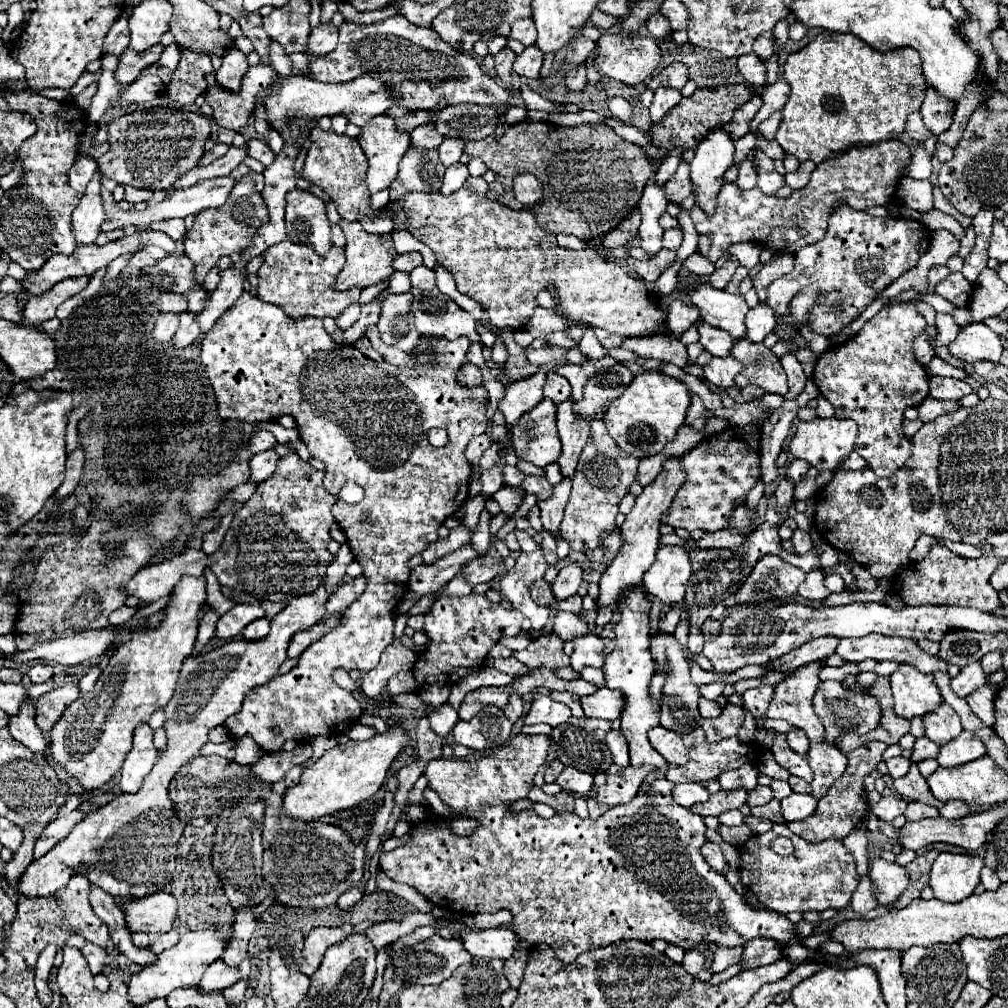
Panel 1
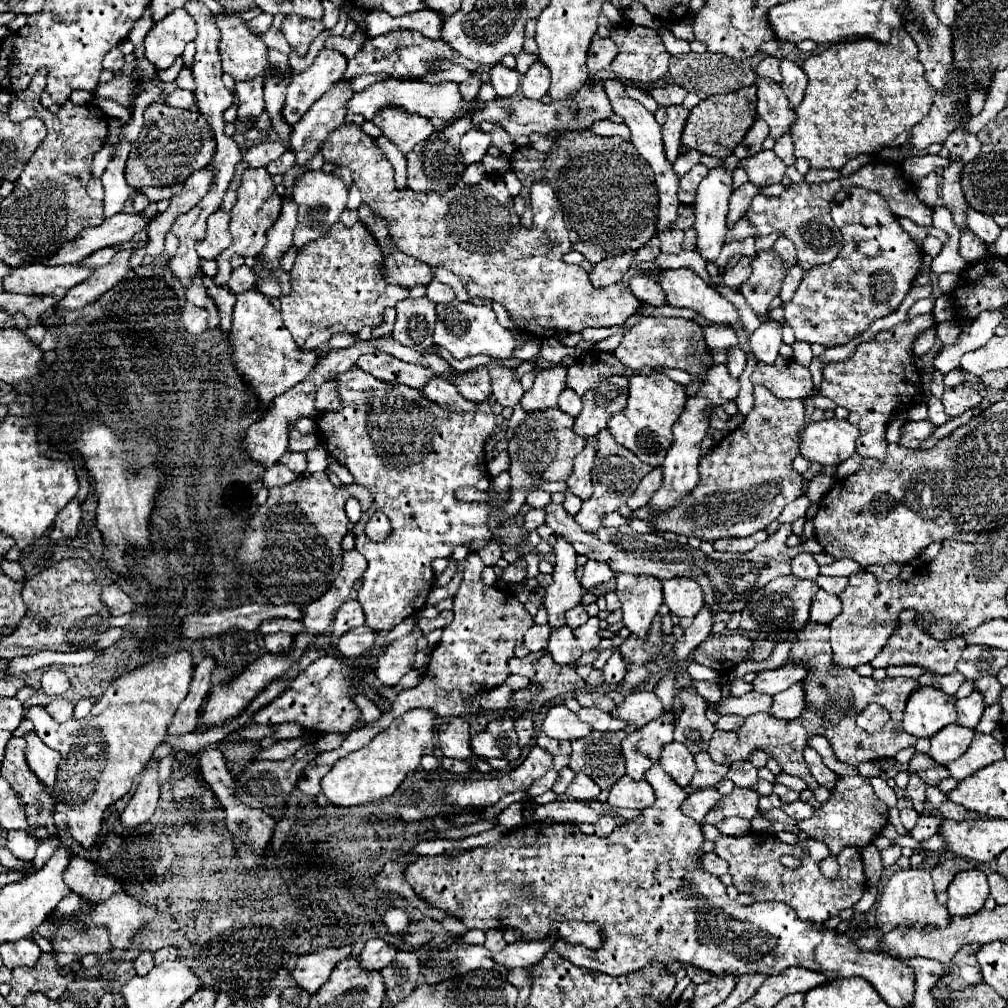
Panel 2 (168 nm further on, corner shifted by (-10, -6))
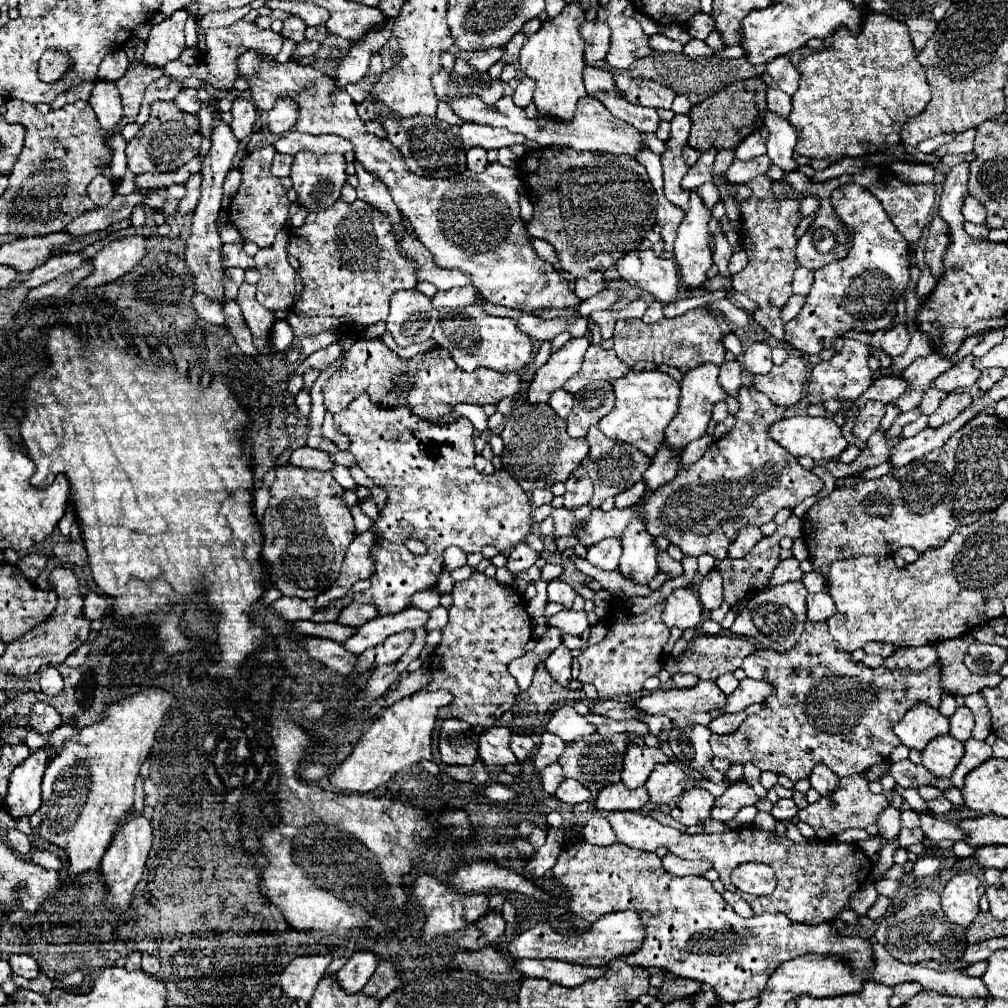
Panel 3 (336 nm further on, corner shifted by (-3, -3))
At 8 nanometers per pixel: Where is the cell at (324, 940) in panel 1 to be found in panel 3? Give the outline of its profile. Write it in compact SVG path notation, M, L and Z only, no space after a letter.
M299 956L281 974L281 990L291 1000L309 1002L317 982L323 978L325 968L331 964L331 956Z

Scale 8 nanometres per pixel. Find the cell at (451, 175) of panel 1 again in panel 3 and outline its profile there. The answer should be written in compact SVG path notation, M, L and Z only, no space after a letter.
M483 148L467 150L467 168L473 172L483 172L487 166L487 152Z

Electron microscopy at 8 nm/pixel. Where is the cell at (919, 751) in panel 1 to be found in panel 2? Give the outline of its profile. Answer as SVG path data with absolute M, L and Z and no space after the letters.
M916 753L910 761L910 769L922 777L922 781L926 785L938 785L944 777L948 777L946 767L940 767L940 763L936 763L930 755L926 753Z

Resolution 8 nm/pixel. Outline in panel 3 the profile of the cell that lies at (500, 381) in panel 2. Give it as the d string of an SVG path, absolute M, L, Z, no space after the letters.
M359 338L343 356L339 368L327 380L323 388L325 408L333 414L347 408L359 394L369 394L375 404L383 408L409 406L415 416L423 420L439 420L441 416L449 416L453 406L457 404L497 404L505 396L519 394L521 378L515 374L501 374L489 368L477 368L475 372L463 372L453 364L453 358L445 348L433 348L425 354L417 354L413 360L401 360L395 352L391 352L381 338L369 340Z

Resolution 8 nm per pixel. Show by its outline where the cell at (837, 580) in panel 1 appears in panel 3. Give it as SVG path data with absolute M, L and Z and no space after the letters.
M809 572L801 580L809 592L821 592L825 590L825 578L819 572Z

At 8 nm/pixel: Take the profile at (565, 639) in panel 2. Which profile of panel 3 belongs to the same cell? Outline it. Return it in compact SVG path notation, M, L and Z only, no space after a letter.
M563 644L545 660L547 672L563 686L569 686L571 682L571 650L565 648Z

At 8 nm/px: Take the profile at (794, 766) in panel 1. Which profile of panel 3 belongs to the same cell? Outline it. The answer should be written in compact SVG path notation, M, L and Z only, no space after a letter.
M805 622L805 630L791 652L779 654L775 650L755 650L751 656L743 660L745 674L757 680L769 680L775 686L773 694L767 696L765 708L753 716L747 716L741 728L733 734L717 736L711 734L713 748L713 766L723 774L733 764L751 762L759 770L771 770L787 776L791 782L809 778L809 772L817 764L825 764L837 776L853 776L863 774L867 768L881 764L889 758L891 750L897 746L897 736L893 734L893 726L905 716L905 712L917 704L925 702L933 708L939 708L943 694L955 696L953 692L945 692L941 688L941 664L935 662L927 670L889 670L885 666L869 668L863 662L855 662L849 652L841 652L837 648L837 640L827 630L827 622Z

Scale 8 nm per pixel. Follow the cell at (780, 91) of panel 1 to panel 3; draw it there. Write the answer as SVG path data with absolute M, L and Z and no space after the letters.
M779 56L775 58L771 64L765 66L765 72L771 74L771 78L775 80L775 84L787 92L789 96L793 96L799 88L799 72L797 68L789 62L787 56Z

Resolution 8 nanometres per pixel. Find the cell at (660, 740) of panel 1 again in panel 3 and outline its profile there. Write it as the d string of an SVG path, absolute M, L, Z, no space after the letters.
M659 764L651 772L645 788L647 788L651 802L655 802L655 804L673 802L685 790L685 774L675 764Z

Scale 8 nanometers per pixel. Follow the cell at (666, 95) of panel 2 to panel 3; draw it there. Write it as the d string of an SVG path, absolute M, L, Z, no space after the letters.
M625 74L613 76L617 88L621 90L623 98L631 104L649 106L649 108L671 108L671 102L675 98L675 92L655 80L645 78L631 78Z

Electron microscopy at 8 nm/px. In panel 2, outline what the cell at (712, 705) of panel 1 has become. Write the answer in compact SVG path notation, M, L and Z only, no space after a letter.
M722 715L722 717L716 721L716 729L736 731L742 723L744 723L744 717L740 717L740 715Z

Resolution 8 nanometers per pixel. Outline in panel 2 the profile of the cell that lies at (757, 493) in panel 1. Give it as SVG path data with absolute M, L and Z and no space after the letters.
M758 531L758 533L754 533L754 535L750 535L750 537L744 537L744 539L718 539L718 541L714 541L712 545L714 545L716 551L746 553L746 551L754 549L754 545L760 543L760 541L764 541L766 537L768 537L766 531Z

